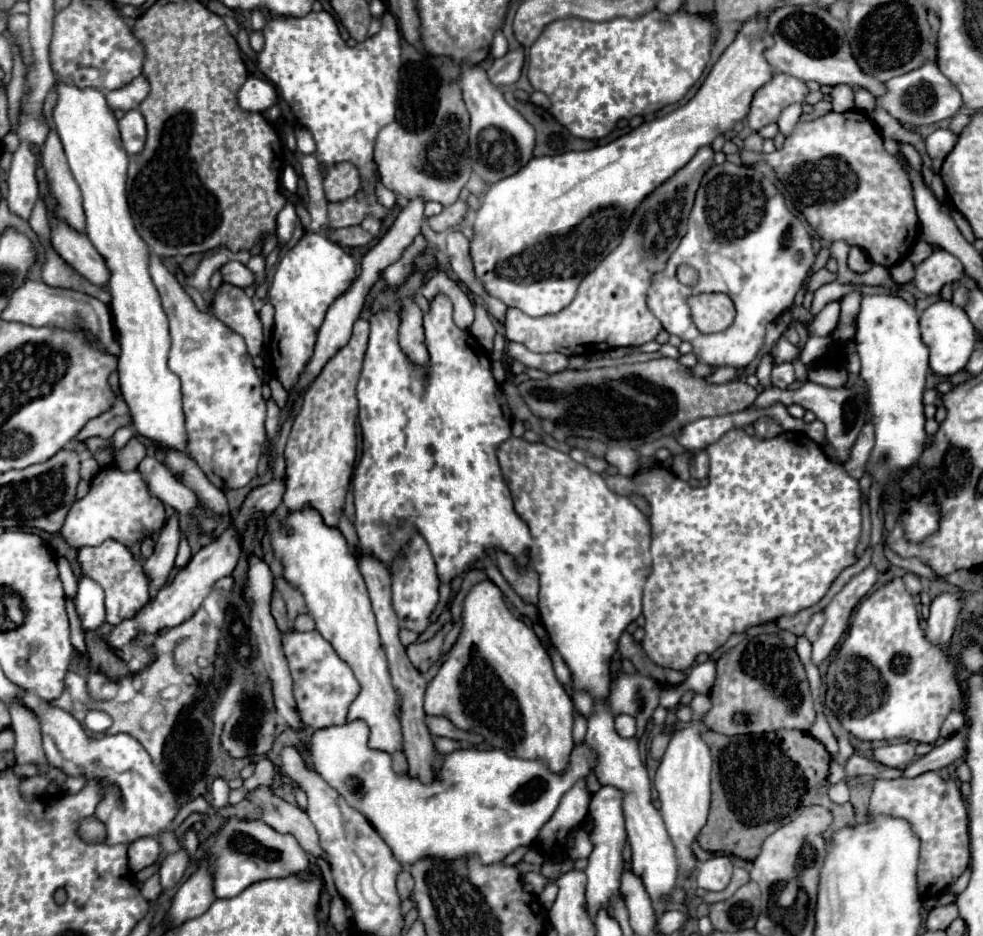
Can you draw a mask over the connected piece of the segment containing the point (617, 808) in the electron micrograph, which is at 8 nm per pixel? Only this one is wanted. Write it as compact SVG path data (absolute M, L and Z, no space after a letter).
M610 785L602 787L598 793L592 795L590 803L590 815L594 819L594 829L590 833L590 839L594 843L594 851L588 857L588 885L586 885L586 899L588 899L588 911L592 917L596 917L598 909L608 909L612 915L610 897L620 893L620 875L622 875L622 849L626 843L626 827L624 827L624 815L622 815L622 793Z

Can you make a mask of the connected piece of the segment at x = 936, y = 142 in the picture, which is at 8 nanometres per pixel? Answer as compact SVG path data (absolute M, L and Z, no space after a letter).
M936 129L926 137L926 153L930 159L944 159L952 151L956 141L958 135L954 135L950 129Z

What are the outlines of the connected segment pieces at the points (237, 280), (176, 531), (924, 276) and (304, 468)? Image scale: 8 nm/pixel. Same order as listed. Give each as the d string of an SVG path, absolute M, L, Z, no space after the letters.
M228 261L220 267L220 273L226 283L232 283L236 287L248 287L254 283L254 275L250 273L250 269L238 261Z
M178 515L166 517L158 537L156 537L156 547L152 557L144 561L144 569L150 577L150 597L156 597L158 589L166 583L166 577L170 569L174 567L174 559L178 553L178 543L180 543L180 525L178 525Z
M942 249L942 251L934 251L928 259L924 259L916 267L912 285L924 295L936 295L946 283L960 281L962 275L964 275L964 267L960 259Z
M358 319L352 337L346 347L342 347L324 367L320 377L310 385L304 395L300 413L294 419L288 443L286 443L286 493L284 507L288 511L298 511L304 505L312 505L324 517L326 525L336 527L350 477L356 459L356 417L358 399L356 383L362 369L362 357L368 347L370 323Z

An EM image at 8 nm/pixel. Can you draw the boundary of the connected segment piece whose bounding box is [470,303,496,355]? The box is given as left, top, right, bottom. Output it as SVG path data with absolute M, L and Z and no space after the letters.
M476 305L476 319L470 327L470 333L476 337L476 341L488 351L488 355L492 355L492 347L494 347L494 335L496 335L496 325L492 321L492 317L488 315L488 311L484 309L484 305Z

